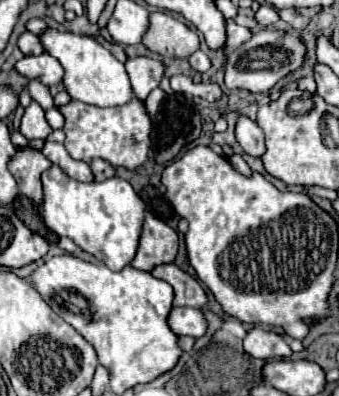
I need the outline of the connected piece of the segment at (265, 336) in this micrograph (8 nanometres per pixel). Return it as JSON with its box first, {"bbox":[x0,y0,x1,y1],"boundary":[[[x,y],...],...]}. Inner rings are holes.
{"bbox":[243,327,293,359],"boundary":[[[253,327],[247,333],[243,347],[249,355],[259,359],[287,359],[293,353],[281,335],[277,335],[275,331],[265,331],[261,327]]]}

